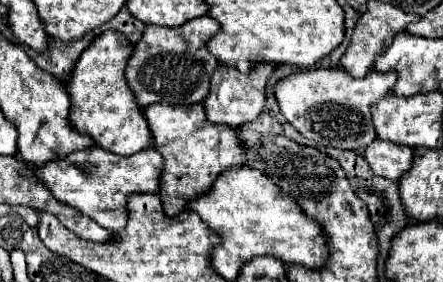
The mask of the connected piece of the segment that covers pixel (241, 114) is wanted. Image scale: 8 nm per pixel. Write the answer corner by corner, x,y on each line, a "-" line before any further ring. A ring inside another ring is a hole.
267,62
255,64
253,70
249,70
249,72
239,72
235,66
219,64
215,68
215,72
211,74
211,88
209,88
207,98
203,100
207,120
211,124
225,124
231,128
237,128
243,122
255,120
263,110
265,84
267,84
267,78
271,72
273,72
273,66
269,66

